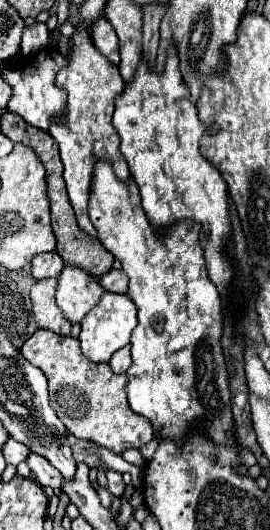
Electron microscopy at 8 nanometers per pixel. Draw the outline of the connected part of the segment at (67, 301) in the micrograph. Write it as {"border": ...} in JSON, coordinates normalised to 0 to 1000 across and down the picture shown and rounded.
{"border":[[[244,500],[215,523],[207,572],[259,609],[296,609],[319,591],[363,575],[378,557],[385,545],[370,542],[363,526],[289,504]]]}

